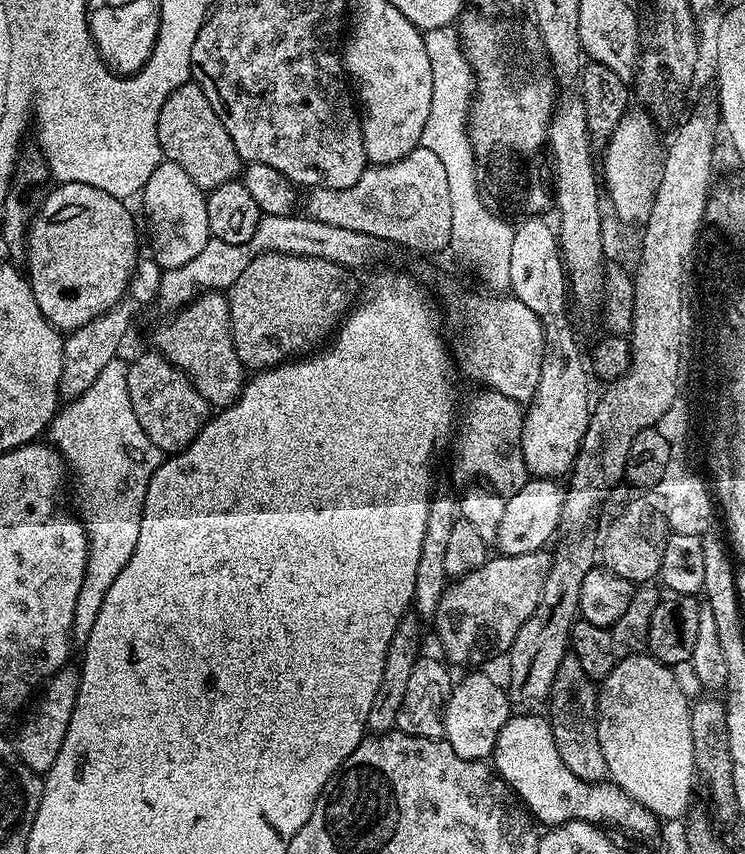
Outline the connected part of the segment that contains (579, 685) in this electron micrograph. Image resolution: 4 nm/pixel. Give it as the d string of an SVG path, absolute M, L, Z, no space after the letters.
M564 655L562 662L558 662L558 670L552 683L552 694L546 704L552 711L552 737L554 746L558 746L558 758L566 762L570 774L578 774L578 778L591 782L603 781L608 776L606 758L598 742L599 701L597 681L591 680L586 670L582 670L582 662L578 662L576 655Z

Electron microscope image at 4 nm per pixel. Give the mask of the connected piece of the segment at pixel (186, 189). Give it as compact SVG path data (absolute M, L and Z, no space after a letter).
M161 160L160 165L150 174L142 193L144 212L148 215L148 228L152 231L152 252L161 269L186 266L190 258L198 258L202 246L210 238L207 224L207 200L205 189L199 188L178 166L178 162Z

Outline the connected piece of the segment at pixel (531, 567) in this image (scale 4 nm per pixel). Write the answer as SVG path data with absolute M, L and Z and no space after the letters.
M548 550L531 552L530 554L514 554L513 556L501 556L496 554L488 559L485 564L478 566L478 570L470 570L470 574L453 579L451 583L449 583L447 590L442 594L442 602L438 606L438 610L434 617L434 623L436 623L436 636L440 639L441 650L444 651L444 653L442 653L443 659L452 666L455 666L455 664L472 664L468 666L480 666L493 656L508 653L510 649L512 649L512 643L518 634L518 630L522 630L526 618L530 618L530 614L534 614L534 610L538 606L538 598L542 598L542 586L550 574L552 558L553 553L551 551L548 552Z

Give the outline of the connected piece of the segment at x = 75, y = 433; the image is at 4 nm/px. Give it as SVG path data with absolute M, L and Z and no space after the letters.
M122 360L106 362L90 390L57 411L50 425L51 443L64 457L71 475L72 472L76 475L75 507L88 534L88 561L72 623L72 639L76 642L87 640L106 590L122 574L122 566L130 562L134 546L138 546L146 486L150 486L154 470L166 459L165 453L150 442L146 430L142 430L142 422L134 414L134 406L130 406L130 390L126 386L128 364Z

